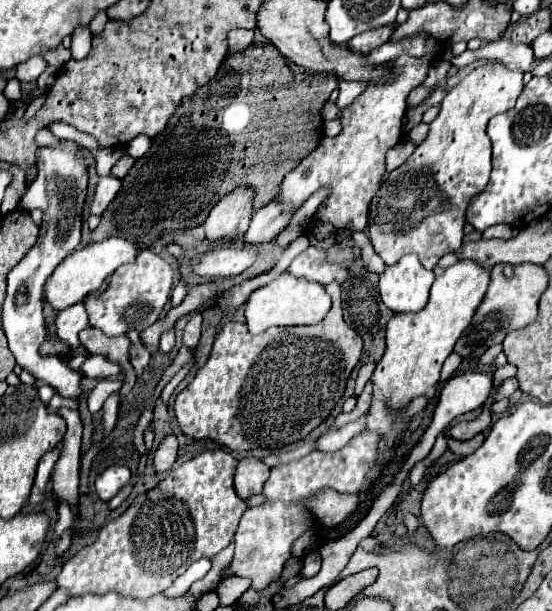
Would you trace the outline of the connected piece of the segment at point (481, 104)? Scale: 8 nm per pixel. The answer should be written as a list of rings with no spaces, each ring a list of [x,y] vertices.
[[[502,62],[480,66],[456,84],[444,98],[438,118],[430,124],[428,138],[416,148],[408,164],[388,172],[378,196],[370,204],[370,240],[376,254],[386,266],[396,264],[404,254],[418,254],[424,268],[434,270],[438,260],[448,252],[458,252],[464,238],[466,210],[474,196],[478,196],[490,178],[490,138],[486,126],[492,116],[514,108],[522,92],[522,72],[510,72]]]

